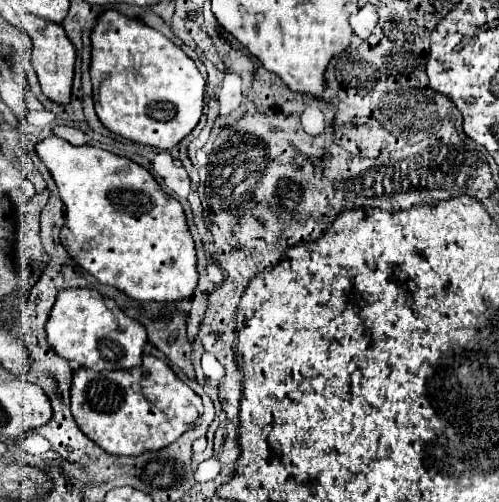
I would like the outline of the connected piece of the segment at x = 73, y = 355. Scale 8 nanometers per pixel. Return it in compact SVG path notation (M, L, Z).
M93 289L61 291L49 313L45 331L49 345L59 357L77 361L81 367L89 367L93 371L137 367L147 341L145 327L139 321L125 315L111 297Z

